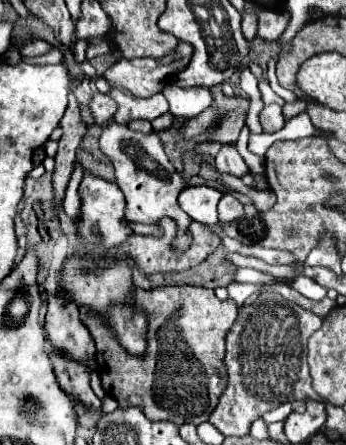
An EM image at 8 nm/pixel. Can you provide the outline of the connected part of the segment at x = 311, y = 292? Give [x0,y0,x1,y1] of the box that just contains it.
[287,275,327,301]

